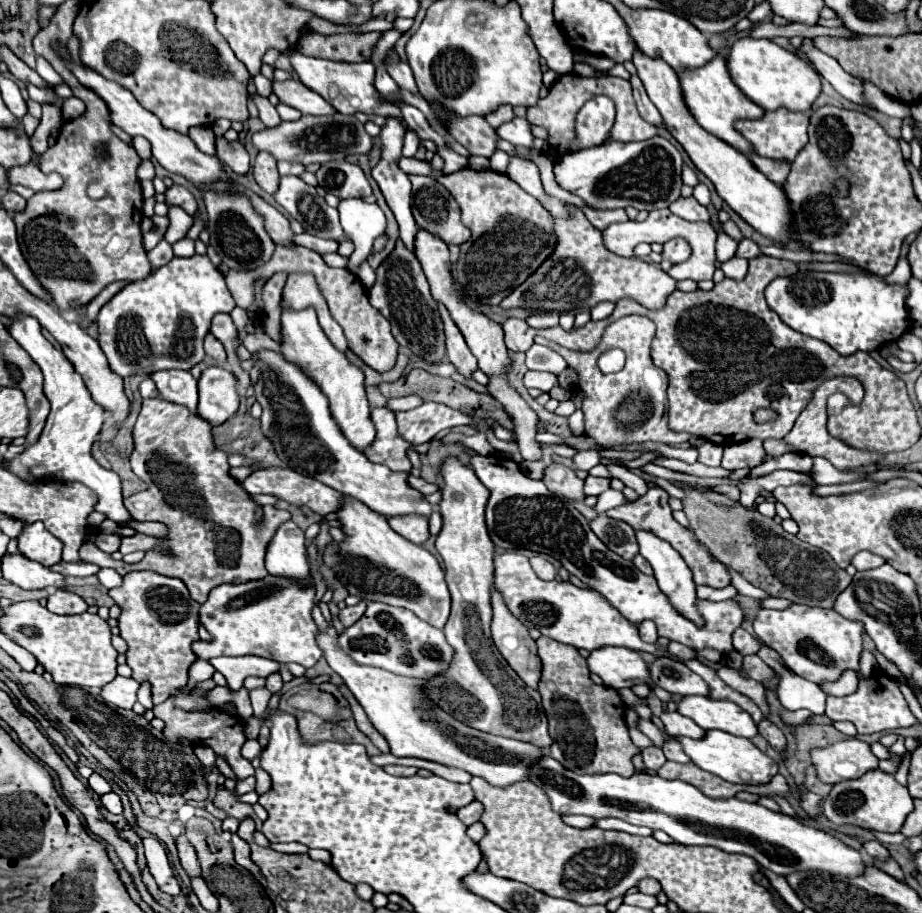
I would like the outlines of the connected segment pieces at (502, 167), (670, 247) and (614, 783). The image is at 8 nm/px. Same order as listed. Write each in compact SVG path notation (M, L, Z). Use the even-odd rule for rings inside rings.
M497 149L490 158L490 162L491 162L490 165L493 170L499 173L505 173L509 161L510 161L510 156L504 151L501 151L501 149Z
M673 238L673 240L663 244L661 256L663 256L663 260L679 264L679 262L685 262L691 256L691 248L683 238Z
M551 756L535 760L529 780L547 794L557 814L621 818L637 826L663 830L679 844L707 844L725 852L753 856L763 868L779 876L789 876L793 872L827 872L841 878L857 878L863 876L867 868L861 852L847 846L831 832L737 798L711 800L695 786L681 780L665 780L657 774L633 774L629 778L619 774L575 774Z

